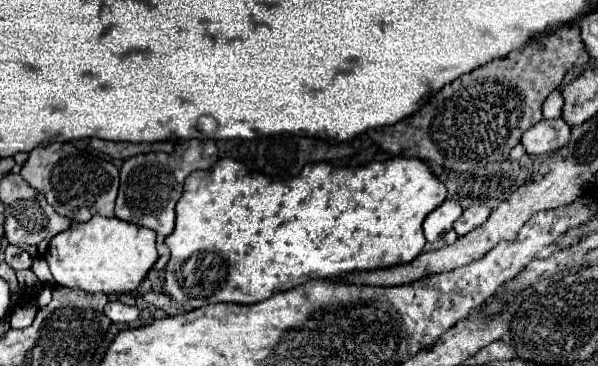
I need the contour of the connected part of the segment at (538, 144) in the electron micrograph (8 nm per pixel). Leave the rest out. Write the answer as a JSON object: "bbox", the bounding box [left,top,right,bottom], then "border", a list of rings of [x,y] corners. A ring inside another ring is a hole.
{"bbox":[521,119,571,155],"border":[[[543,119],[523,133],[521,143],[529,155],[543,155],[561,149],[571,135],[571,127],[559,119]]]}

